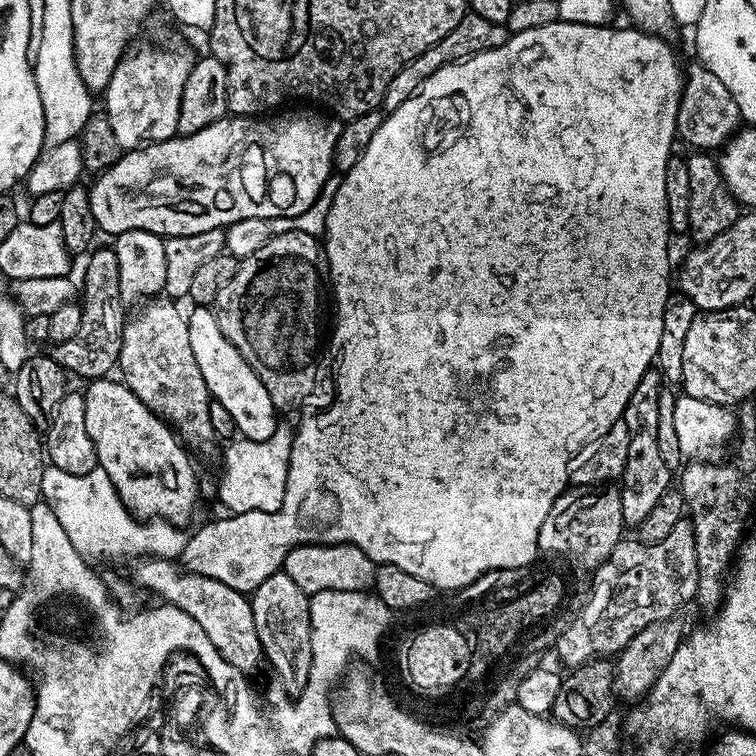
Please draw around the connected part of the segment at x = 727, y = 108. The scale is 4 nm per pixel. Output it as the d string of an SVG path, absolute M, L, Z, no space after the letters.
M699 62L693 64L685 71L684 92L681 96L678 118L676 119L677 137L690 145L691 149L712 152L721 149L736 134L742 122L740 111L730 90L727 90L726 86L703 64Z

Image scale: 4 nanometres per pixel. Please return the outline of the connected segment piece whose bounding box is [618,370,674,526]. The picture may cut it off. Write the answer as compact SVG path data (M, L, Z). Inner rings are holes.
M649 370L638 378L638 386L634 386L634 394L630 394L630 402L626 402L626 410L622 419L626 422L629 446L626 450L626 466L623 476L619 477L618 487L622 498L622 518L625 525L635 526L650 514L662 498L662 494L670 491L674 474L662 462L662 454L658 451L658 402L662 391L662 377L659 371Z

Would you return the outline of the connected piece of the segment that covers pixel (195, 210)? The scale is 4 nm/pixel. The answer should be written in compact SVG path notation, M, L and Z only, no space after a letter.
M229 115L227 118L206 126L206 130L198 130L198 134L189 136L175 135L171 140L163 140L157 144L145 144L143 148L134 148L125 151L118 162L114 162L112 168L95 177L96 180L88 188L90 198L90 210L96 219L97 229L101 233L109 232L112 238L121 236L130 230L146 230L155 236L189 236L190 234L202 234L206 230L215 228L223 229L229 224L245 220L246 218L262 218L269 222L280 220L283 216L295 218L301 216L317 198L320 197L321 188L329 183L328 175L333 175L332 151L336 145L336 139L340 136L341 121L336 118L329 119L328 128L316 116L284 116L281 120L268 120L272 118L253 118L250 116Z

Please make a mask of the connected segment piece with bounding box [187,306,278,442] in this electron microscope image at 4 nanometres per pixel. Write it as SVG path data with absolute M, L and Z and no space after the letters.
M196 306L187 313L190 330L190 346L194 350L194 358L198 361L198 370L202 370L202 378L206 378L208 395L213 400L226 406L230 418L234 418L237 433L243 439L262 442L274 434L278 425L278 410L274 402L270 402L270 394L266 394L266 386L262 386L262 378L254 374L254 370L238 354L235 346L226 339L216 321L215 311L208 306Z

